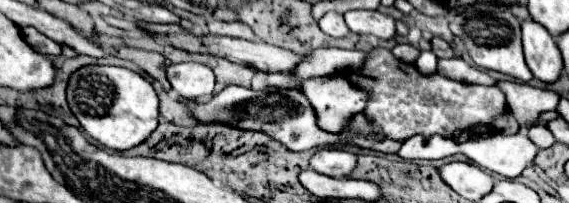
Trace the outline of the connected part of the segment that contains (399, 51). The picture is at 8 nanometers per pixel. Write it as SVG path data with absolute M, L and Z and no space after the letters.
M396 45L392 49L392 53L394 53L394 57L398 57L404 63L414 63L418 59L420 51L416 47L412 47L412 45Z

